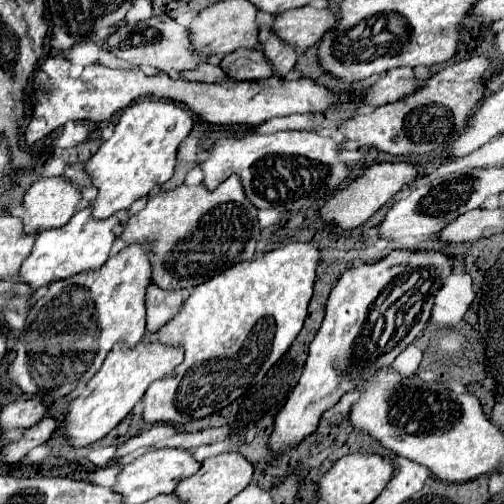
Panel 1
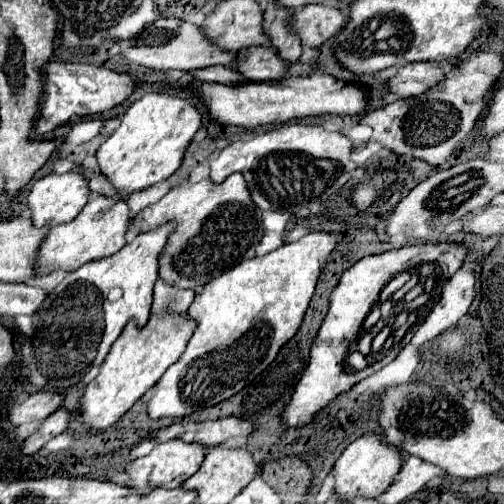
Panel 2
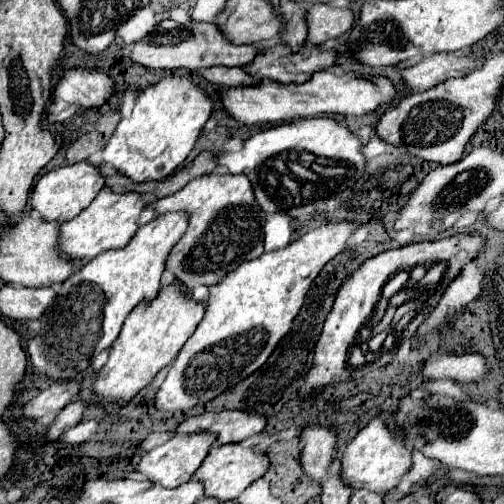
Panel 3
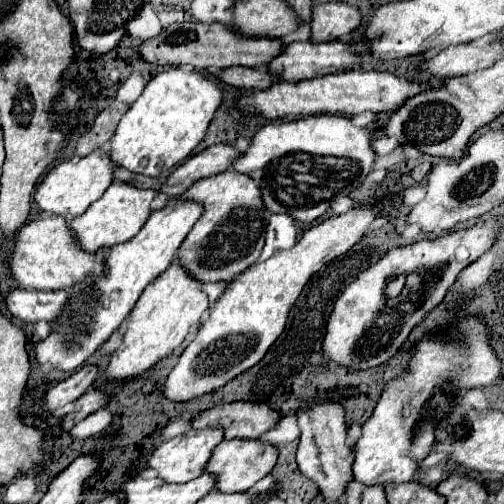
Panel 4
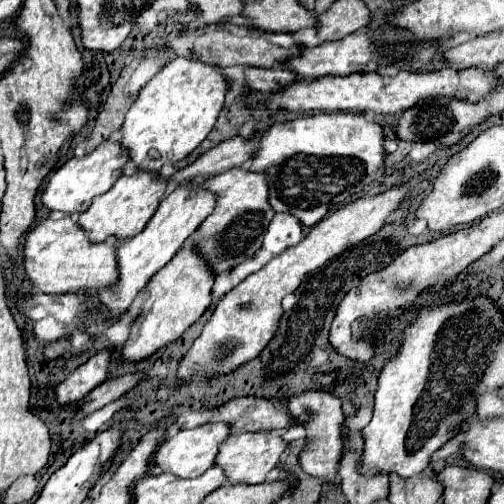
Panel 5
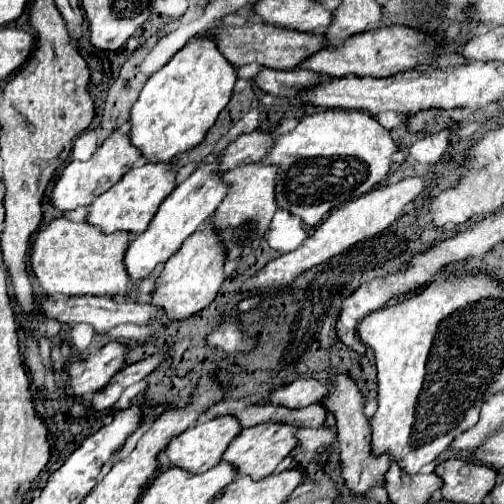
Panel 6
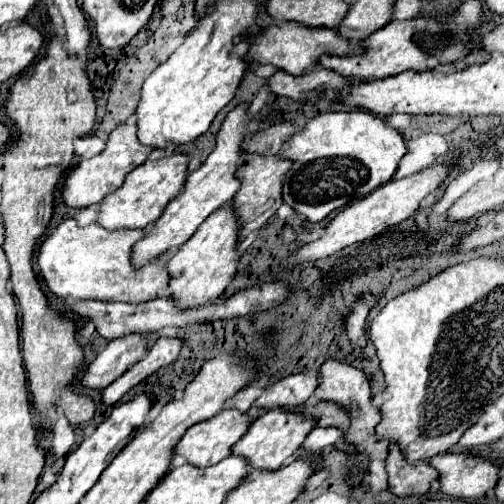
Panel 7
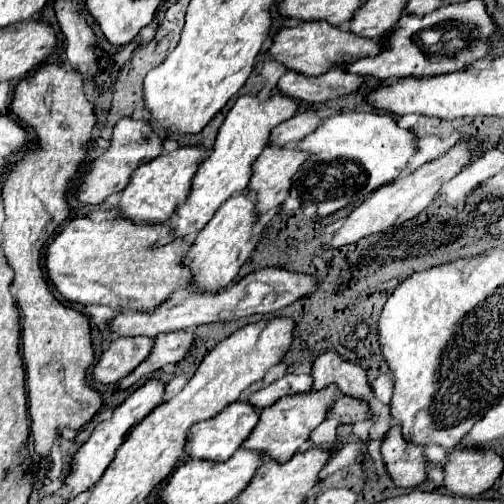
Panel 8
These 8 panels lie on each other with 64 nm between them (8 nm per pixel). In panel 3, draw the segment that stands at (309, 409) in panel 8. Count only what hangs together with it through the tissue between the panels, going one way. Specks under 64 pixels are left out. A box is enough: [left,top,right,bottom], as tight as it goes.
[196,444,270,500]

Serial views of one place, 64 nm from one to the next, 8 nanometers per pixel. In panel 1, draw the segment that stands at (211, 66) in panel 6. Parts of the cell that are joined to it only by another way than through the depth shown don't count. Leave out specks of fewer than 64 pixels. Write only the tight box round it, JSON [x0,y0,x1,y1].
[86,96,194,218]

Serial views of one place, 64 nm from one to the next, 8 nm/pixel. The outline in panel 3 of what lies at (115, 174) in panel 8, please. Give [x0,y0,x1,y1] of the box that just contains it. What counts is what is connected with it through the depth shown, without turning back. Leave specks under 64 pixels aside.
[30,160,104,222]

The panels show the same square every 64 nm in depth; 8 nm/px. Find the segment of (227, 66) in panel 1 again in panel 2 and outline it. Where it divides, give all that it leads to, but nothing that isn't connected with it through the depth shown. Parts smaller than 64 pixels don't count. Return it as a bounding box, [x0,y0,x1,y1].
[232,46,290,82]

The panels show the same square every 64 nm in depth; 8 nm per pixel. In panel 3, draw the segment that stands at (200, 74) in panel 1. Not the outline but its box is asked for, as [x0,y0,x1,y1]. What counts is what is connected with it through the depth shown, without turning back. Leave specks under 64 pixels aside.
[202,66,256,88]

